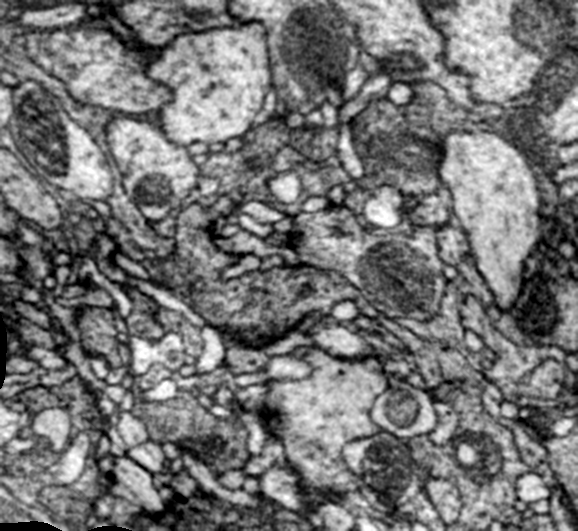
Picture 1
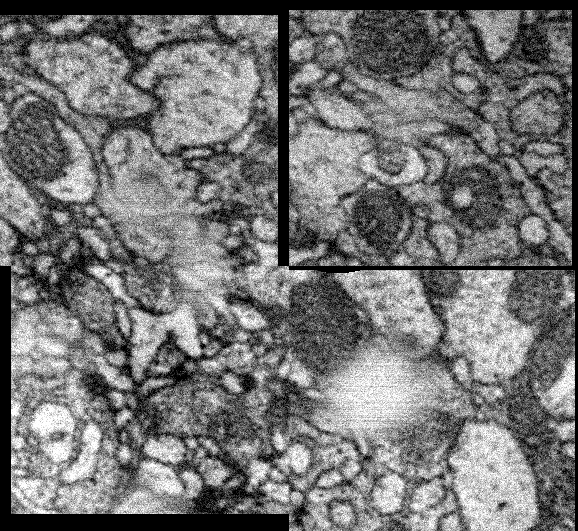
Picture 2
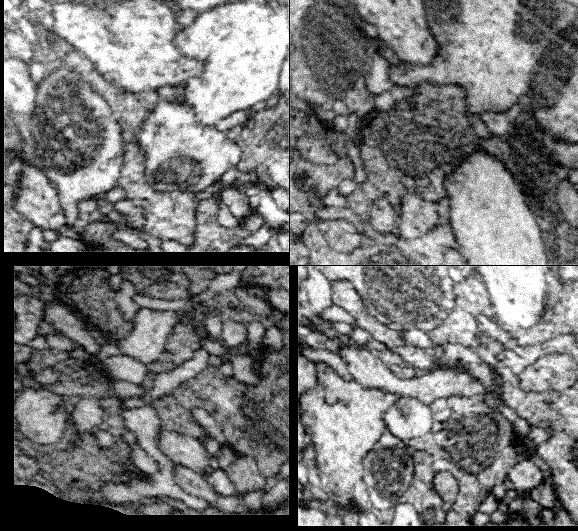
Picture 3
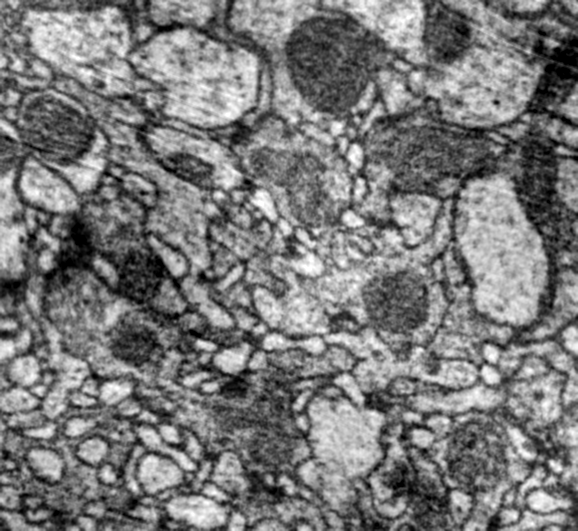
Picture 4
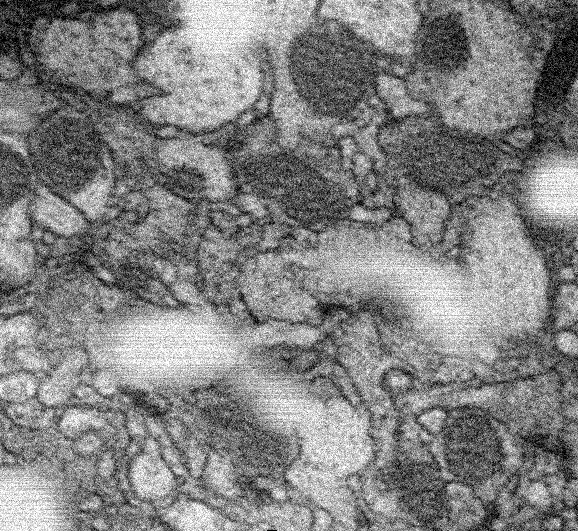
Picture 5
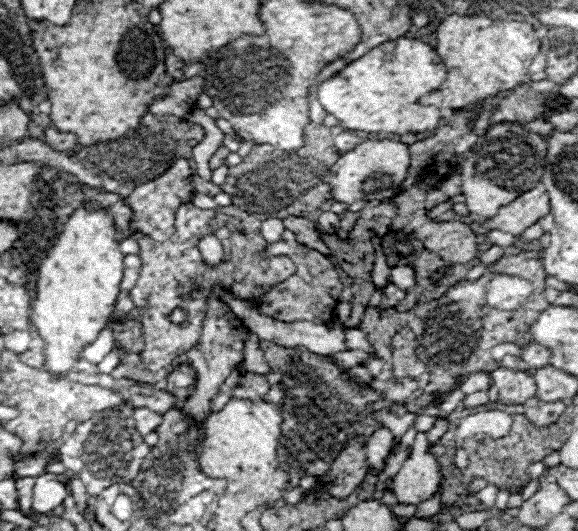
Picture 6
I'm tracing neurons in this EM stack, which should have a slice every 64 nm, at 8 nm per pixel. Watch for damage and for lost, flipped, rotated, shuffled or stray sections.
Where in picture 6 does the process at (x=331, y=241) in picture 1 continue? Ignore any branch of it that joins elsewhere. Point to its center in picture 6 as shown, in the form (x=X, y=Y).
(x=171, y=275)

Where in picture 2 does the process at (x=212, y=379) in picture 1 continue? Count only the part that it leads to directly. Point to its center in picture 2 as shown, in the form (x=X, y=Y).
(x=238, y=358)

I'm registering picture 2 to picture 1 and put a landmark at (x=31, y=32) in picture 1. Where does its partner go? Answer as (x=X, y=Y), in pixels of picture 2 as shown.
(x=35, y=42)

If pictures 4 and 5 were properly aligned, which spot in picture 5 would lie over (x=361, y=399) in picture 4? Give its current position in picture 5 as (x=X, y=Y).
(x=352, y=391)

